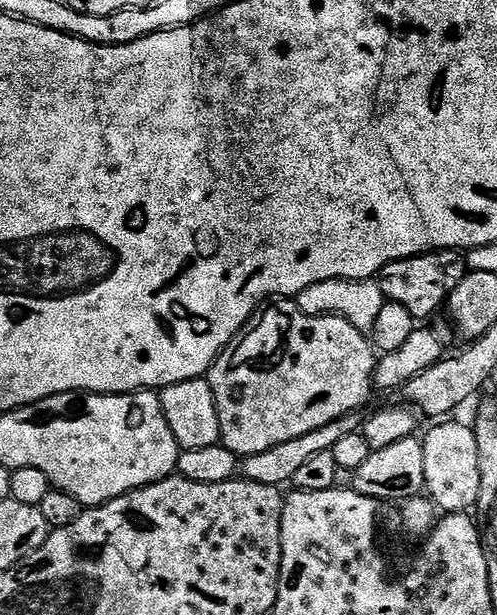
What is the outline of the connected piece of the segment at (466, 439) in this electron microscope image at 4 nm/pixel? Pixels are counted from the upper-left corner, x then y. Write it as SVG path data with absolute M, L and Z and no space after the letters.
M444 419L428 434L423 434L424 462L426 479L424 487L427 496L441 514L468 513L476 509L478 499L479 474L478 471L478 439L476 430L471 424L463 425L456 419Z

